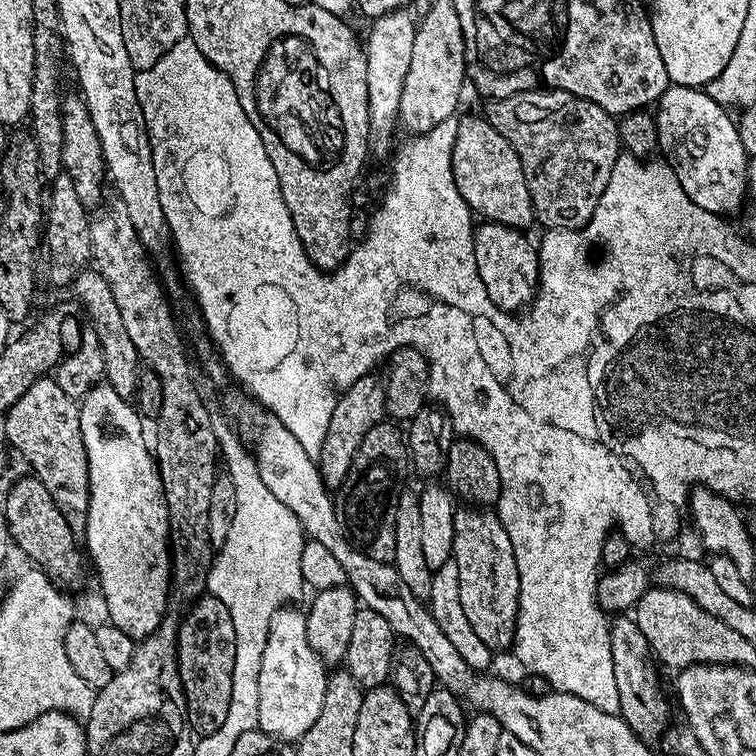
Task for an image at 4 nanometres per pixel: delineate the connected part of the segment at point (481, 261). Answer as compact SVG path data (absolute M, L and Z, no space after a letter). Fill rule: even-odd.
M484 222L481 225L472 234L478 278L482 278L482 286L486 286L486 294L494 306L503 312L519 313L531 305L540 283L540 254L537 245L533 241L531 244L521 229L511 228L509 224Z

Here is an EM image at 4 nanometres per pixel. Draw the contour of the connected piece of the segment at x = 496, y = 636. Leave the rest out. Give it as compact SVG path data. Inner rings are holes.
M457 507L454 514L454 546L451 559L458 566L458 595L462 597L462 611L466 613L470 626L474 626L474 634L478 634L478 638L482 638L482 642L486 642L486 646L491 648L493 653L500 654L503 648L511 649L516 638L520 583L514 546L510 546L510 534L506 534L506 526L500 521L499 515L483 508Z

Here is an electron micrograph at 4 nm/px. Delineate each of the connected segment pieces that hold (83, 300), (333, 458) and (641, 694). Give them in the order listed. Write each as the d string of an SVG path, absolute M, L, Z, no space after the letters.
M89 266L76 275L70 285L70 291L76 295L76 300L88 311L87 323L98 334L98 342L102 346L104 359L104 380L122 394L127 401L133 399L136 387L140 384L140 368L142 361L140 352L134 350L134 342L130 342L130 334L126 334L126 325L122 323L122 314L118 311L118 302L114 302L114 294L110 294L110 286L102 274L96 272L95 267Z
M376 374L360 376L358 382L354 382L337 395L332 405L330 424L326 426L326 438L322 438L322 446L318 449L320 477L328 489L339 490L344 485L346 474L354 462L354 454L358 454L358 446L362 446L362 438L370 434L374 425L385 419L385 406L384 382Z
M616 614L611 620L612 625L608 628L608 652L612 655L610 679L618 686L618 714L630 726L630 730L634 730L639 740L653 742L668 728L668 700L664 697L664 688L656 673L652 648L646 642L646 634L638 630L631 615Z

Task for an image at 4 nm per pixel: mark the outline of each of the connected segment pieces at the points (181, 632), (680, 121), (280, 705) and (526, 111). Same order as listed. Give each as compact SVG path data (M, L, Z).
M205 594L191 601L189 610L180 620L176 639L178 670L188 707L188 723L200 736L214 734L230 714L230 690L234 682L234 650L236 635L230 610L222 598Z
M669 83L668 89L661 94L658 101L656 117L656 143L663 159L669 161L678 174L678 182L682 182L682 190L686 190L686 198L694 202L694 206L702 206L702 210L710 210L717 214L729 214L745 207L748 195L748 158L743 148L740 129L733 113L725 105L714 102L704 88L691 88L681 84Z
M296 606L279 608L270 622L266 654L262 656L262 670L258 670L259 731L279 740L299 742L322 711L329 675L324 661L310 646L305 613L301 609L299 612Z
M543 86L492 100L489 105L487 120L502 138L506 138L506 142L510 142L510 146L514 146L514 154L518 154L522 162L535 219L541 220L548 230L575 230L588 224L598 206L598 198L602 198L602 190L606 190L606 182L610 182L614 162L622 155L617 117L586 98Z

